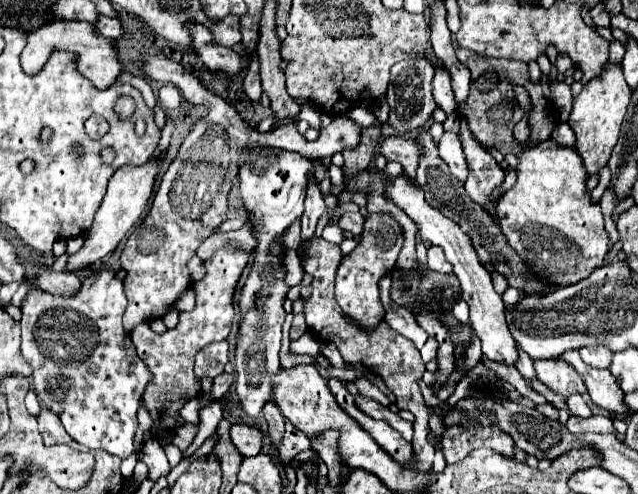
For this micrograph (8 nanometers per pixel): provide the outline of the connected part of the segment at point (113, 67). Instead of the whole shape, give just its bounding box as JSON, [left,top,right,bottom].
[22,19,122,87]

